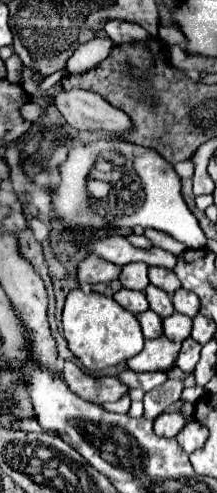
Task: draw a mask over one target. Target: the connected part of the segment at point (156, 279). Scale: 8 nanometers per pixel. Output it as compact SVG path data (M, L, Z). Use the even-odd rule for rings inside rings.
M149 267L149 281L169 295L173 295L181 287L177 275L169 269L163 269L163 267Z

